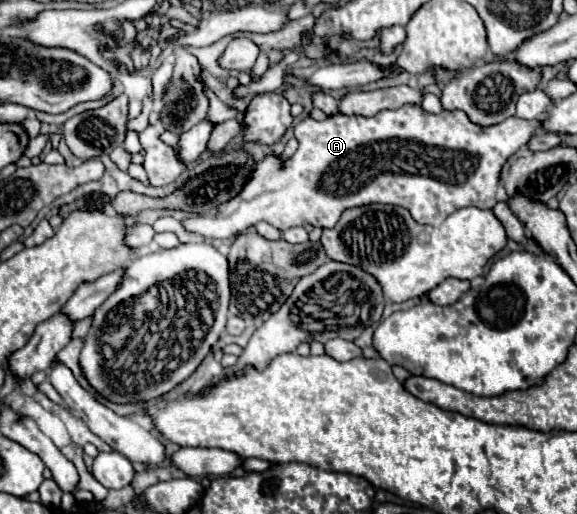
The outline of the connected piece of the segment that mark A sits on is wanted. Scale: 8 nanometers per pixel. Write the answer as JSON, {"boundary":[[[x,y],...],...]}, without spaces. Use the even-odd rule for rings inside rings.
{"boundary":[[[402,106],[398,110],[382,110],[372,118],[364,116],[328,116],[318,122],[314,118],[304,118],[294,126],[294,136],[300,146],[292,158],[284,160],[278,154],[268,154],[252,170],[246,186],[226,204],[218,208],[216,214],[208,218],[190,214],[182,224],[190,234],[202,238],[234,238],[248,226],[258,222],[268,222],[278,230],[288,230],[292,226],[312,224],[318,228],[334,228],[344,210],[366,206],[366,204],[392,204],[402,206],[418,224],[440,226],[452,212],[474,206],[492,210],[498,202],[498,174],[506,160],[520,150],[530,136],[538,132],[538,122],[542,120],[522,120],[508,118],[494,126],[474,126],[462,110],[444,110],[440,114],[426,114],[420,106]]]}

